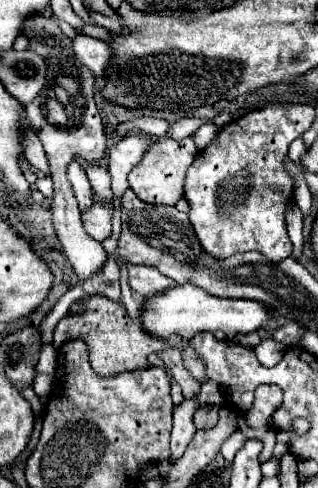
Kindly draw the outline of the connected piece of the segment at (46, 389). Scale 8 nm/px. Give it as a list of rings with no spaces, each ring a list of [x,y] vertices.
[[[39,374],[39,376],[35,378],[33,390],[37,392],[37,396],[49,396],[49,394],[51,394],[51,386],[53,386],[53,376]]]

